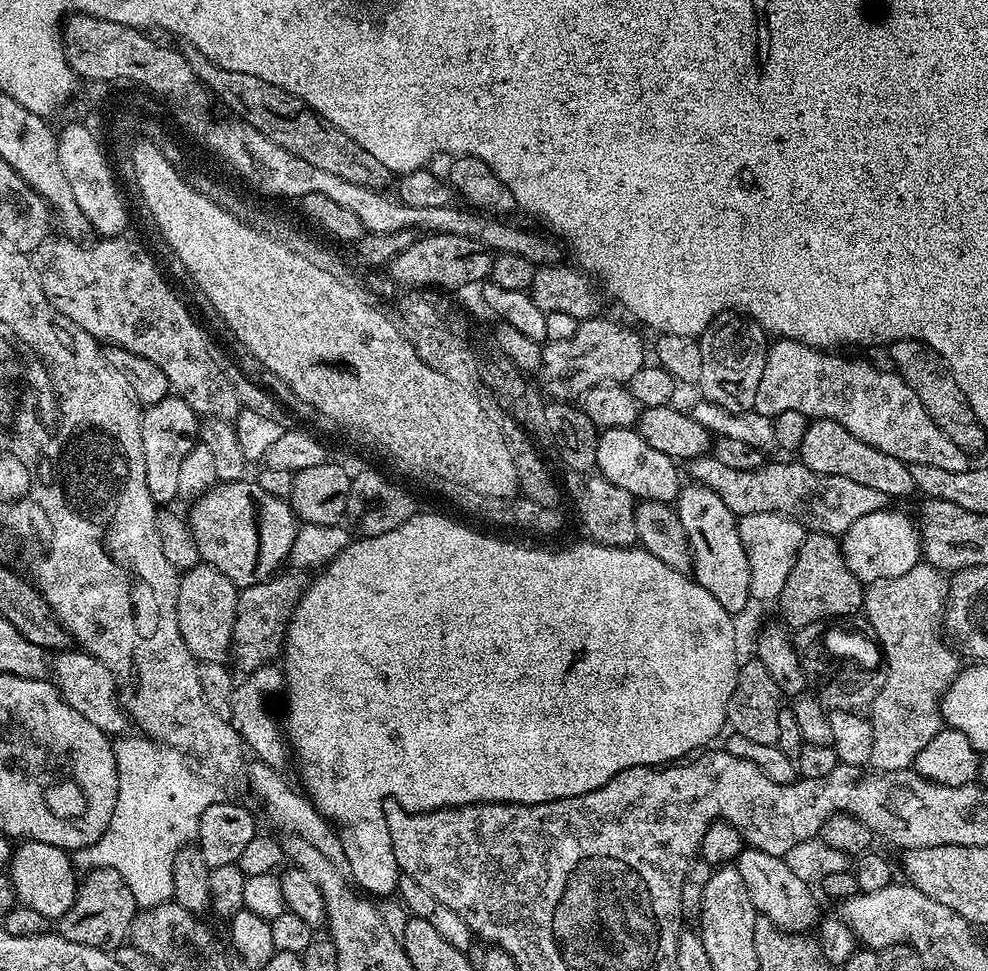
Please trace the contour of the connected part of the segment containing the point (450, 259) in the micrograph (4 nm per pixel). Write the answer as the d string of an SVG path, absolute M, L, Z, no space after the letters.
M433 232L416 238L412 245L391 260L386 272L387 275L408 283L424 283L432 290L449 290L448 288L464 288L467 284L479 285L487 281L492 274L493 259L489 247L479 239Z

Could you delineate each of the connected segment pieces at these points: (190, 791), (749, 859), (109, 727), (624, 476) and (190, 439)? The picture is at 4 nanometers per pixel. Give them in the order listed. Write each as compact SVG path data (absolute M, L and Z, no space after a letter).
M143 734L132 735L117 739L114 744L114 758L118 770L118 802L114 806L110 826L104 831L102 838L98 838L98 842L75 849L71 857L77 869L105 868L122 874L122 882L130 886L130 894L134 894L137 905L146 909L167 904L173 899L174 858L181 848L191 845L196 840L198 822L202 814L206 814L208 806L221 799L222 793L206 777L199 776L191 768L193 765L185 753L168 744L159 744L157 740L149 740Z
M751 846L745 847L734 867L742 874L742 883L750 890L750 902L754 902L757 913L763 919L774 922L776 926L787 932L808 934L817 927L822 911L812 897L813 889L802 878L798 878L786 866L783 856L766 854Z
M57 651L50 664L51 675L54 677L54 683L59 688L61 696L66 703L74 706L74 710L78 710L78 714L82 714L82 718L94 722L94 726L98 726L98 730L102 730L109 738L116 738L127 733L130 721L128 713L120 705L120 693L114 673L88 652L72 651Z
M635 427L605 428L596 437L598 450L596 451L595 471L604 476L614 486L622 486L637 501L653 500L663 504L672 504L680 495L682 479L677 461L670 459L662 450L654 450L646 438L640 436Z
M170 394L162 398L162 402L147 405L140 413L140 429L142 430L142 454L146 458L146 486L150 486L150 498L157 506L168 506L171 500L178 497L178 470L182 460L198 442L200 420L196 411L181 396Z

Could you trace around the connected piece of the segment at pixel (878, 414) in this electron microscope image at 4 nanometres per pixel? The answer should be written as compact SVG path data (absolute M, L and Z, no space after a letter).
M777 339L768 350L766 366L758 382L758 394L754 394L754 411L773 417L782 414L782 410L798 410L798 414L812 420L833 420L838 422L838 426L846 426L846 430L862 442L874 446L874 450L882 450L882 454L890 454L906 465L925 464L956 472L960 448L954 446L946 434L942 434L934 419L927 414L926 406L899 372L883 372L864 360L847 360L836 354L835 351L821 350L810 344L799 344L797 340Z

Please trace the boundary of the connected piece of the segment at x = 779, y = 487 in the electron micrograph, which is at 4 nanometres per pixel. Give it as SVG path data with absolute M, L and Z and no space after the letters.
M705 454L687 468L695 483L702 484L722 498L738 518L746 514L782 513L799 521L805 529L842 536L859 518L891 505L891 497L837 475L822 475L798 460L766 462L754 471L731 469L715 456Z

